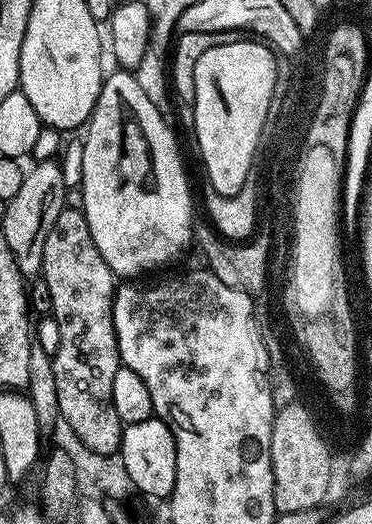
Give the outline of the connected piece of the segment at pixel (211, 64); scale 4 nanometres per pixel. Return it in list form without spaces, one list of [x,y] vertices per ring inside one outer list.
[[[261,40],[219,44],[219,48],[203,52],[195,64],[195,96],[191,103],[193,130],[197,133],[205,178],[217,194],[227,198],[236,197],[247,179],[279,77],[278,55],[273,55],[268,48]]]

